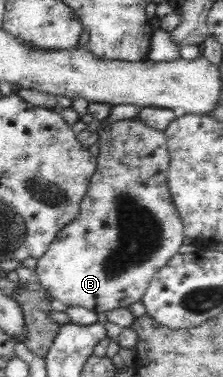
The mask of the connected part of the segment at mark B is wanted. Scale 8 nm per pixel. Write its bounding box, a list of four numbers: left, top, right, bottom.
[34,121,188,316]

